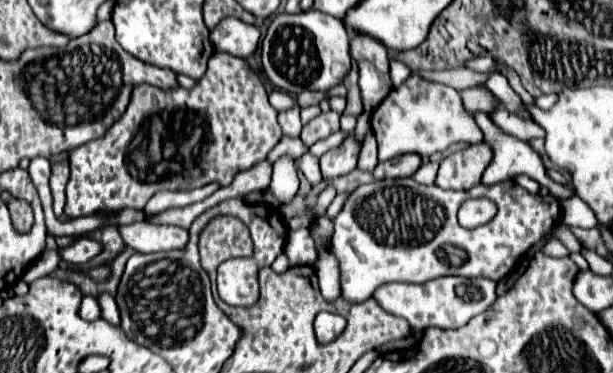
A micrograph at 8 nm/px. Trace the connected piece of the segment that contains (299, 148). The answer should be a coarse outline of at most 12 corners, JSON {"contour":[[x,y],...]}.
{"contour":[[283,136],[279,146],[267,158],[275,163],[281,154],[299,158],[305,144],[299,138]]}

